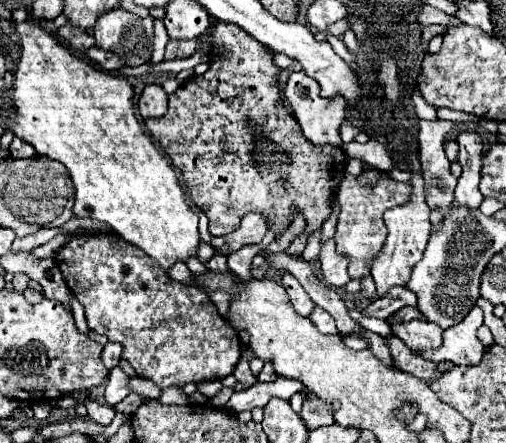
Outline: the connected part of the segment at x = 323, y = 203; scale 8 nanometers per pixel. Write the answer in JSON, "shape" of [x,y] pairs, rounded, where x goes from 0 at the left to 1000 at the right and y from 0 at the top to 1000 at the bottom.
{"shape":[[[425,50],[417,59],[413,95],[413,158],[401,172],[385,172],[381,181],[358,190],[334,217],[330,257],[287,271],[287,289],[318,325],[326,348],[334,348],[342,375],[358,384],[381,456],[413,492],[413,524],[421,533],[441,533],[468,519],[480,483],[508,479],[536,501],[532,519],[543,524],[543,537],[555,537],[571,515],[571,488],[599,483],[607,510],[567,555],[567,573],[595,578],[611,533],[654,488],[654,447],[682,397],[686,352],[674,334],[650,325],[623,330],[595,302],[587,271],[555,235],[555,153],[540,140],[536,113],[512,104],[504,86],[480,77],[472,59],[457,59],[449,50]]]}

